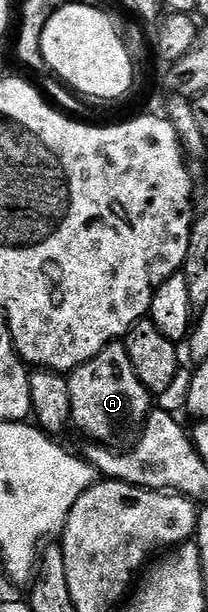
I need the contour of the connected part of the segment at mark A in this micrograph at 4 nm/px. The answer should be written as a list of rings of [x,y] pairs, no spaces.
[[[123,343],[108,344],[90,362],[72,371],[68,376],[68,385],[72,424],[78,431],[85,432],[89,441],[120,450],[139,440],[148,414],[153,411],[154,396],[146,390],[146,386],[142,386],[138,374],[134,374],[130,354]]]

